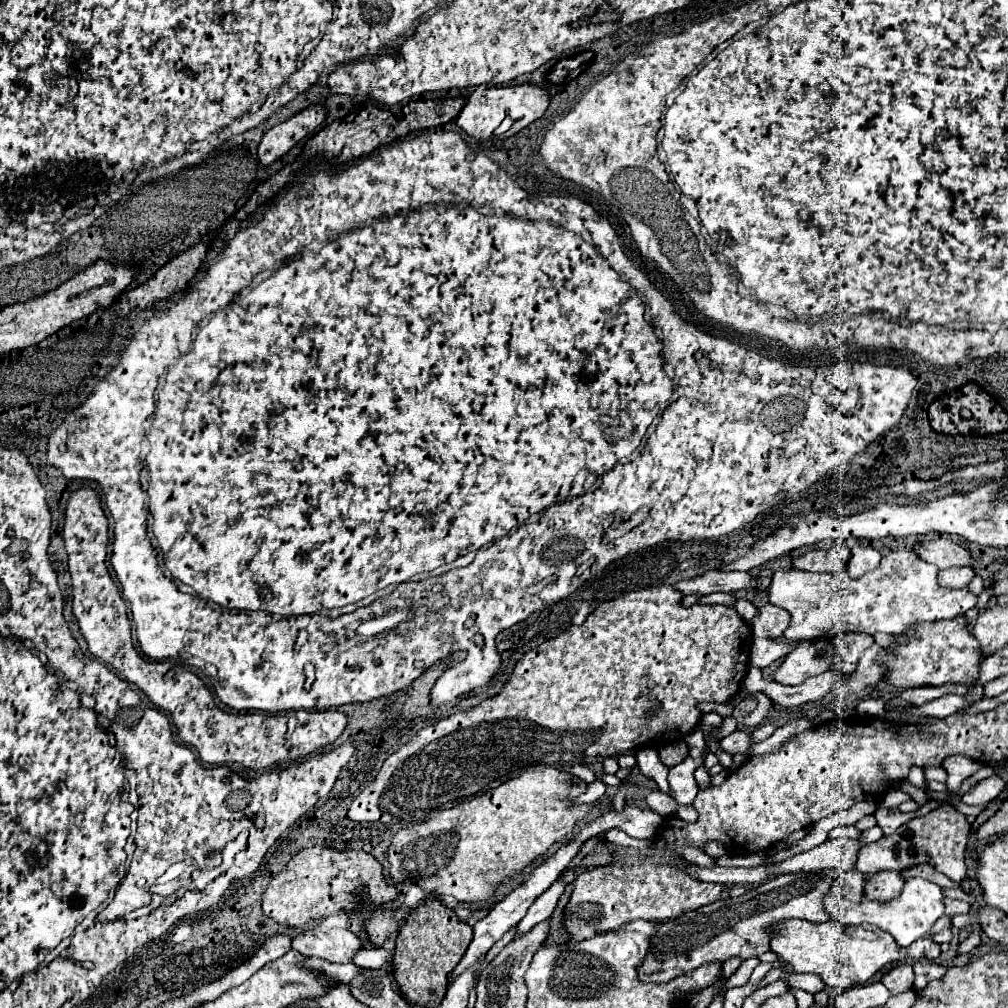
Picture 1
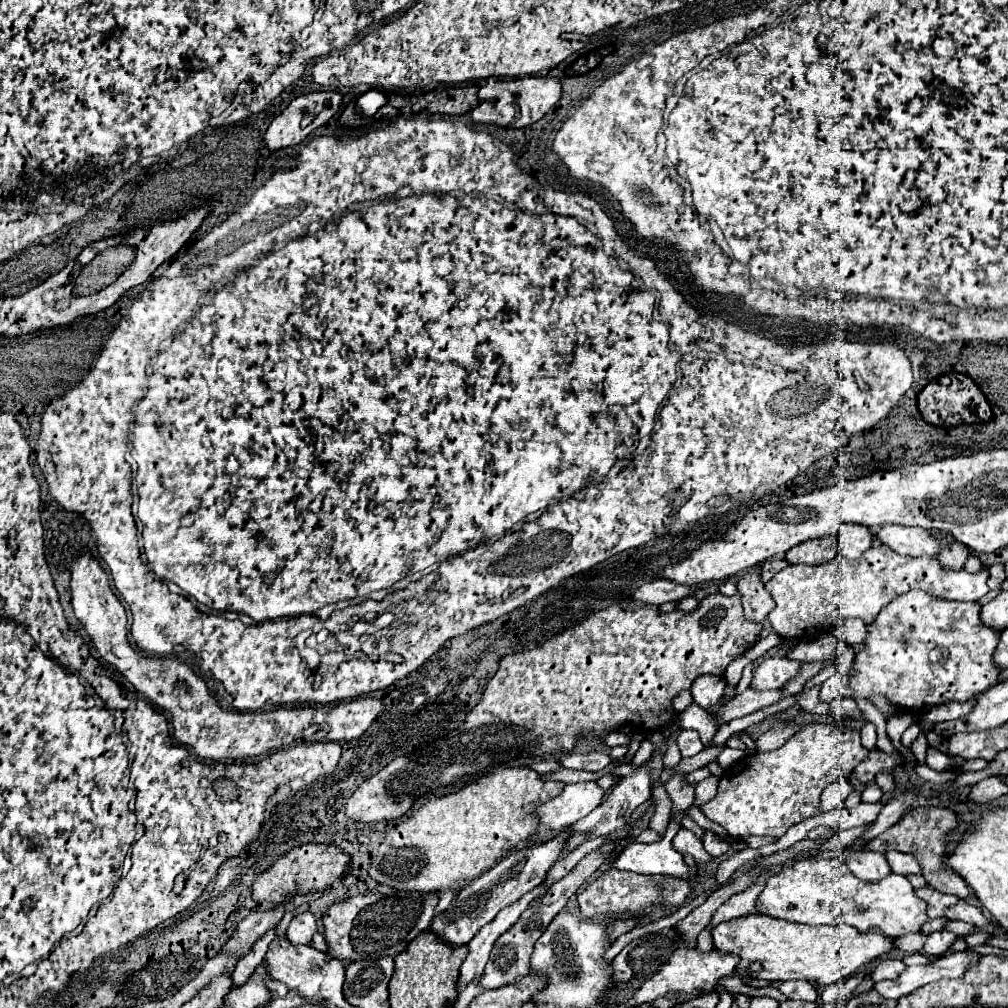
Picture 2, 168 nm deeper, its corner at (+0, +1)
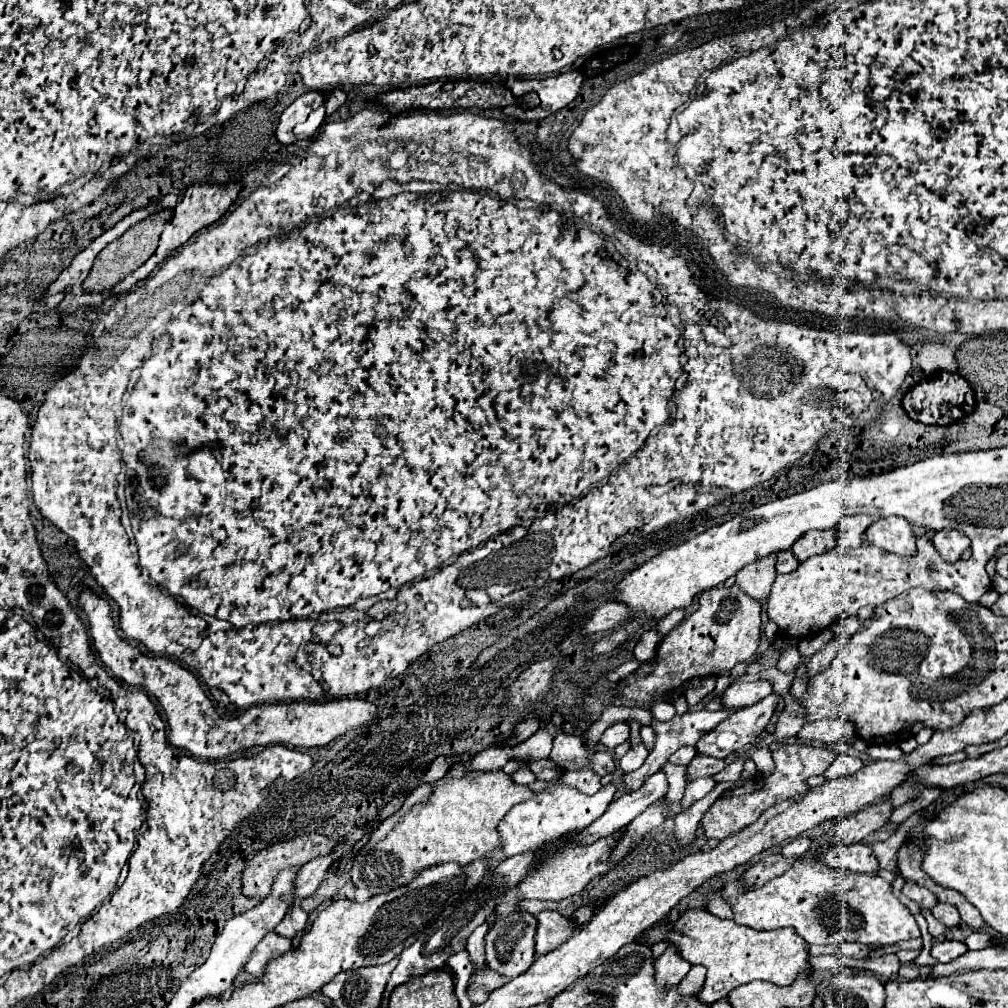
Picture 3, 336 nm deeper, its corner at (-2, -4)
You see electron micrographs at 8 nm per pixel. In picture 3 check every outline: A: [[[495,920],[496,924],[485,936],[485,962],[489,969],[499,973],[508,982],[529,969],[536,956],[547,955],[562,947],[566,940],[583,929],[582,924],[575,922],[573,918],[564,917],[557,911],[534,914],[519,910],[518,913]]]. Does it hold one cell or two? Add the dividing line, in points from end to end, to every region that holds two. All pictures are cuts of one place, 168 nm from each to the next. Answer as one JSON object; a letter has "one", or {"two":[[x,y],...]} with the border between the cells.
{"A":{"two":[[535,914],[537,926],[534,935],[534,951],[536,955]]}}

